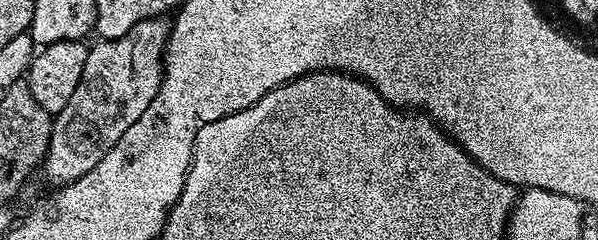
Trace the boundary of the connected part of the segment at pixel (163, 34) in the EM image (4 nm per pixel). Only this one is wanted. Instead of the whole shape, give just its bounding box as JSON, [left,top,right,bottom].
[41,16,171,186]

